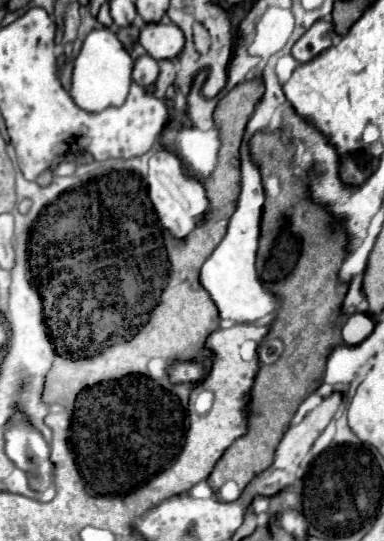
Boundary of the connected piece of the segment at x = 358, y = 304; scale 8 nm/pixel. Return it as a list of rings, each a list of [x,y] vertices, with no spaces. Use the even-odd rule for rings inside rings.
[[[363,274],[355,276],[349,284],[349,292],[347,298],[343,302],[343,312],[353,314],[353,312],[367,312],[367,298],[363,298]]]

